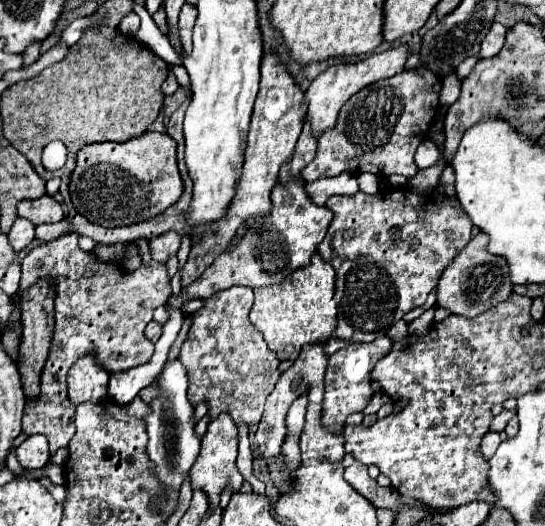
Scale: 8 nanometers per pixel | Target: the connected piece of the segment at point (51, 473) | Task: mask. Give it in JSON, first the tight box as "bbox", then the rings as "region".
{"bbox":[24,464,65,485],"region":[[[48,464],[42,469],[25,471],[24,476],[39,480],[42,476],[46,476],[54,485],[65,484],[64,470],[61,466],[56,464]]]}

